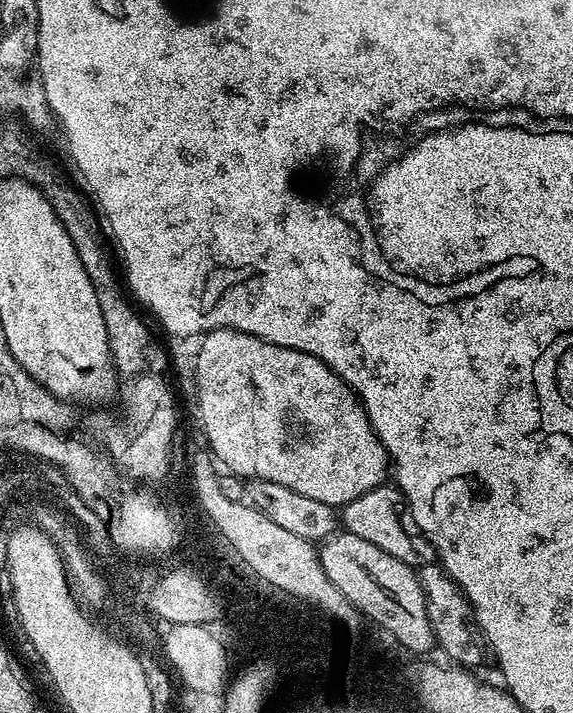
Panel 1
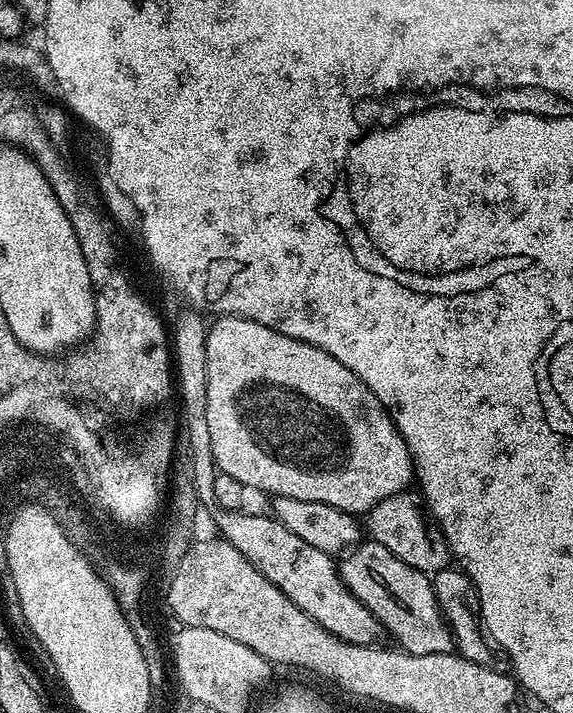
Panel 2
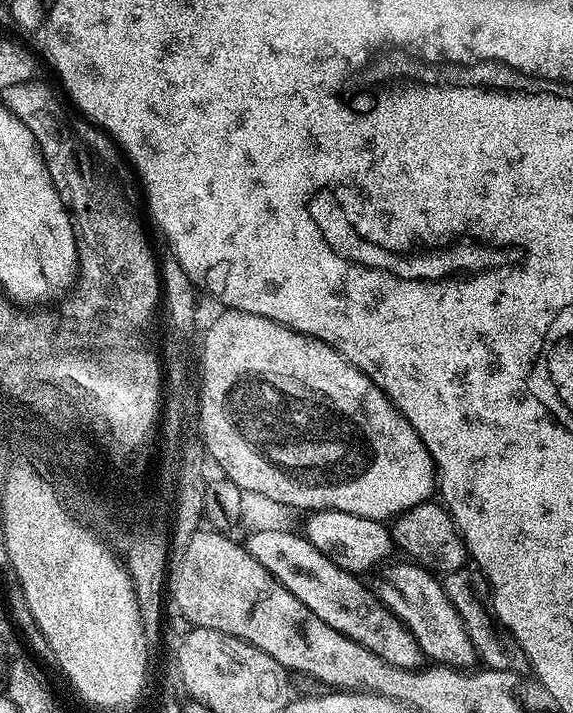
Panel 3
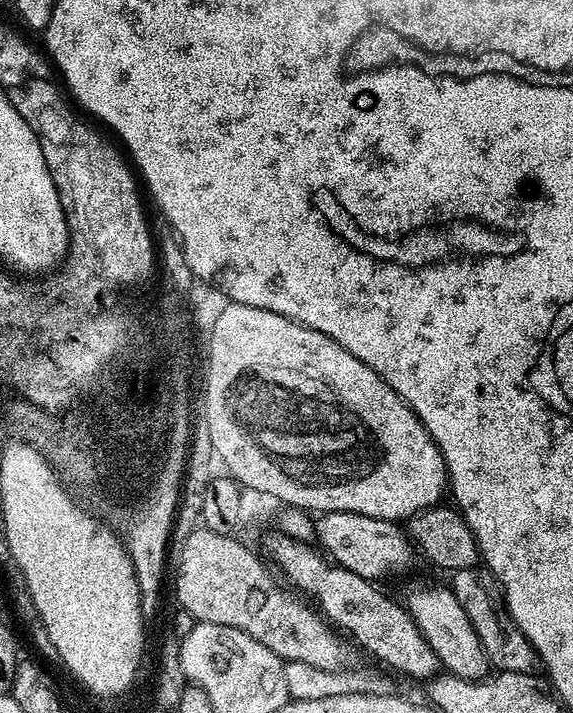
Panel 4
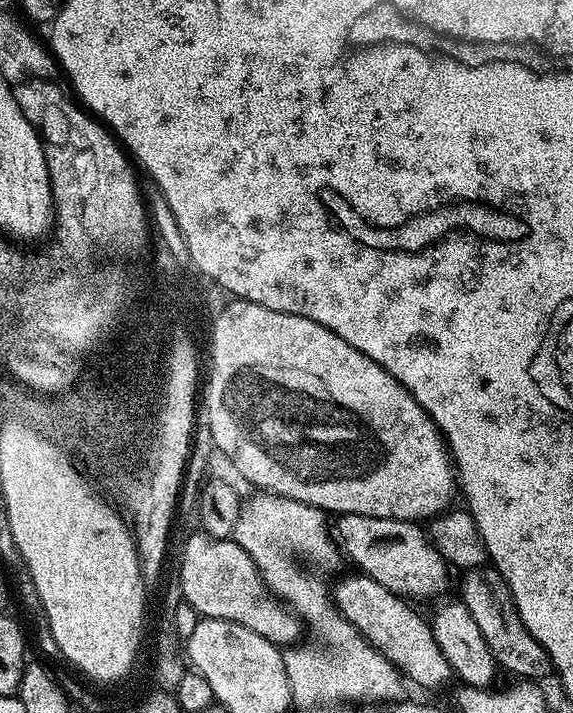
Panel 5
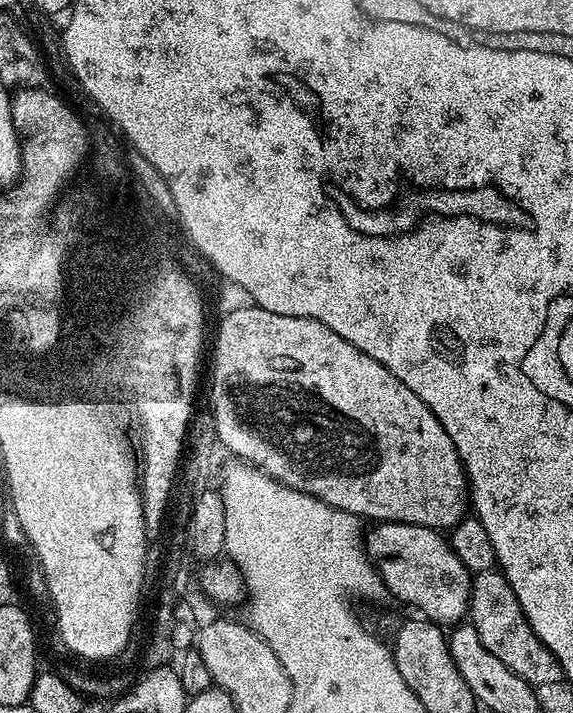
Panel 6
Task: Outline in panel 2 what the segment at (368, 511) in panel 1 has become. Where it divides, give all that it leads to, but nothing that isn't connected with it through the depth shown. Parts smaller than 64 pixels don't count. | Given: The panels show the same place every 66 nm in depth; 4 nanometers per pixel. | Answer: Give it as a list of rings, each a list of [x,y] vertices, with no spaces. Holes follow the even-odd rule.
[[[408,490],[402,491],[371,508],[366,514],[366,532],[376,543],[386,546],[386,550],[390,550],[394,558],[402,558],[406,566],[414,566],[414,570],[431,574],[449,567],[454,557],[448,549],[448,543],[439,524],[430,519],[421,501],[415,495],[412,497],[410,493]]]

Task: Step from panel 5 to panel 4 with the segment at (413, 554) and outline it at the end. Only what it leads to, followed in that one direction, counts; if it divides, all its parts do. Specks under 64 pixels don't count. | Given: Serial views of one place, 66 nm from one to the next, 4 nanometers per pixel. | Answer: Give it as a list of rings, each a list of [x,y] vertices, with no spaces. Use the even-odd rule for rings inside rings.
[[[326,512],[315,521],[314,536],[317,541],[320,539],[319,547],[339,567],[358,574],[363,580],[380,582],[383,576],[392,576],[412,564],[413,541],[399,523],[390,520],[366,518],[349,512]]]

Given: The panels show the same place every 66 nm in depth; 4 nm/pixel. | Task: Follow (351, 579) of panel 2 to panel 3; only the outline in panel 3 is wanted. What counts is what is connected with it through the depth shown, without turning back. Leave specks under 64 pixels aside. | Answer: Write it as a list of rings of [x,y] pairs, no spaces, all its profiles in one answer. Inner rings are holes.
[[[384,562],[375,569],[376,584],[374,591],[384,603],[408,628],[414,636],[414,642],[420,647],[429,661],[446,664],[455,668],[464,668],[476,660],[476,652],[472,649],[470,638],[462,626],[462,618],[458,618],[458,610],[446,598],[444,585],[427,568],[419,564],[403,562],[390,564]]]

